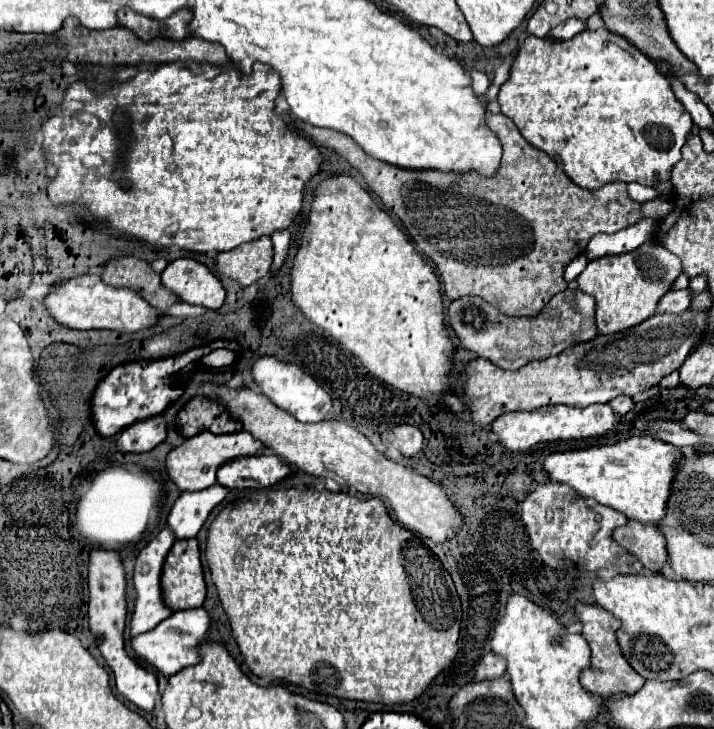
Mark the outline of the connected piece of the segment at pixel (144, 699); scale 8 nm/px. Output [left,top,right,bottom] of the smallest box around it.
[89,549,157,711]

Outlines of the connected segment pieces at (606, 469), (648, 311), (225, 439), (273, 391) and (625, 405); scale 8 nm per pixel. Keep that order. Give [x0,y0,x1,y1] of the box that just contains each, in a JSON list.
[[545,435,681,525],[577,241,681,335],[167,431,265,491],[253,357,333,423],[608,395,635,417]]

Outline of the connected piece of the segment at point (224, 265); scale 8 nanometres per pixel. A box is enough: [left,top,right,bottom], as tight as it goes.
[217,237,273,285]

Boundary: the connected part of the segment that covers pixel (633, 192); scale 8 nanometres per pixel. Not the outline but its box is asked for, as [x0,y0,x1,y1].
[627,183,661,203]

